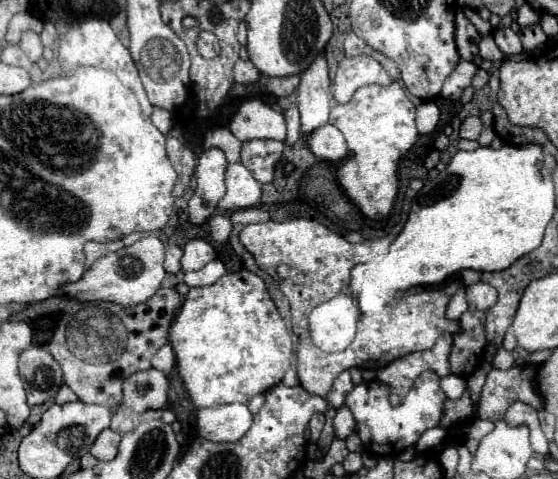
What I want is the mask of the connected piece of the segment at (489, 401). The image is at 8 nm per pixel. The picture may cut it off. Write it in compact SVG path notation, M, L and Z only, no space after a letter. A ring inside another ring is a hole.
M514 365L512 369L492 369L480 393L478 417L500 421L504 411L514 403L522 401L534 409L542 409L542 397L534 387L534 367Z

